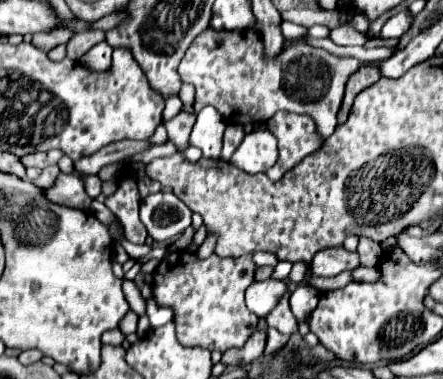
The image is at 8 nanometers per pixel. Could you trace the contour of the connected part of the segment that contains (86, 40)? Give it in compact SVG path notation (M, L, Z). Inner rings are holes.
M92 30L92 32L76 34L66 44L66 56L72 58L72 60L78 60L82 54L86 54L94 44L98 44L102 40L104 40L104 32L102 30Z

